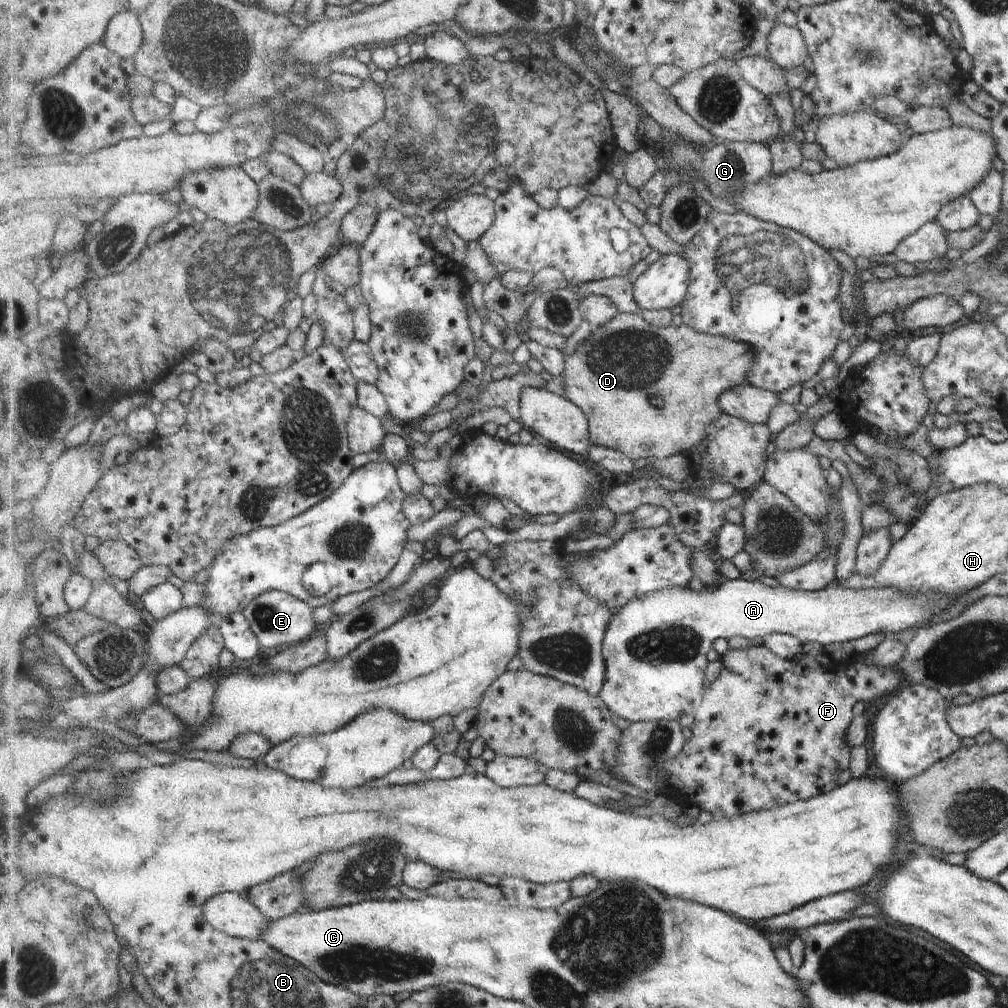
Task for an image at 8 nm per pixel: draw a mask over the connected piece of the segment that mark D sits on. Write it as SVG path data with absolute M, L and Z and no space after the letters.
M619 313L611 322L598 326L592 332L592 335L584 340L572 353L566 356L566 367L563 371L563 388L565 389L565 397L573 401L588 416L590 428L590 441L592 445L603 445L623 454L626 454L634 461L639 459L656 459L671 458L673 455L688 455L698 444L704 439L706 428L712 423L722 412L719 406L719 398L725 389L736 387L737 385L747 382L746 376L753 362L752 349L743 342L735 342L725 338L724 336L711 336L697 332L696 328L683 323L680 327L671 325L670 327L656 327L649 324L641 314Z

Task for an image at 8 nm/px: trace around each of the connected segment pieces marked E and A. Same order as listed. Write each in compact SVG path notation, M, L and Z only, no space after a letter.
M282 590L264 592L245 607L243 614L257 635L262 648L279 648L283 644L307 641L319 630L314 617L314 608L291 593Z
M724 578L722 582L713 587L705 587L701 591L695 591L689 589L689 587L671 587L666 589L659 589L658 591L649 593L648 595L642 596L641 598L636 598L635 600L629 601L621 610L612 615L612 620L609 623L608 631L606 632L604 638L604 647L602 650L605 664L605 682L604 687L601 689L601 700L605 701L611 712L617 716L627 719L632 723L639 721L654 721L654 720L676 720L685 714L685 712L694 716L696 710L700 707L703 702L704 693L707 690L709 683L706 680L706 668L707 668L707 652L711 650L714 641L719 639L729 639L732 636L744 636L750 639L757 637L764 637L768 634L775 633L787 633L797 636L800 643L805 642L817 642L825 646L825 644L831 644L831 642L847 642L847 640L855 640L856 638L861 638L861 636L869 636L869 634L879 634L879 638L883 639L889 637L890 635L895 635L897 632L903 632L903 630L909 630L916 626L921 626L923 628L924 624L927 624L929 620L935 620L939 618L941 614L945 614L947 609L955 604L959 598L963 598L968 591L961 591L960 593L955 593L952 597L946 595L942 592L929 591L928 593L915 593L907 594L898 591L896 588L881 587L881 588L870 588L870 589L842 589L841 587L831 583L820 591L798 591L795 589L790 589L783 586L778 586L775 588L766 586L761 582L757 581L746 581L745 579L731 579L728 580Z

